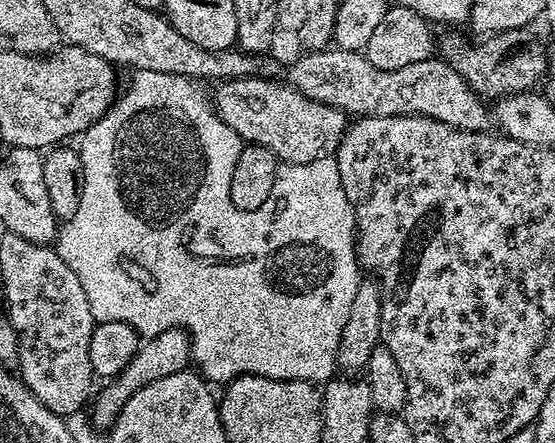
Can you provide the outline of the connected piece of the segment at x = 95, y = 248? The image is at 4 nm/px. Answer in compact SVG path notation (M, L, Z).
M136 70L132 74L133 78L129 81L129 86L124 86L123 92L116 98L109 110L102 115L94 125L82 133L79 137L79 152L81 154L81 162L83 163L83 191L79 199L79 211L75 211L75 215L71 215L71 219L64 222L57 230L57 240L55 248L57 253L63 259L63 263L67 263L67 267L71 267L71 271L75 271L75 275L79 275L79 284L82 285L83 291L87 294L87 303L91 307L91 315L94 322L98 321L122 321L127 323L133 330L142 335L152 335L154 333L162 333L168 329L184 329L189 334L189 352L191 361L199 370L200 376L206 382L221 381L220 383L228 383L234 377L270 377L276 381L308 381L310 383L325 383L334 376L337 355L337 347L339 345L340 336L343 333L343 325L347 321L347 315L351 310L351 305L355 299L355 293L363 280L363 270L357 264L357 246L355 244L355 230L357 221L353 218L353 208L347 199L347 191L343 191L343 183L339 179L339 171L337 170L336 160L332 156L321 157L318 161L312 161L306 165L287 165L282 164L277 170L274 179L274 186L271 187L270 197L258 210L241 211L237 210L234 203L231 203L231 177L235 172L235 163L239 159L243 142L235 131L231 131L231 127L227 127L227 123L223 123L223 119L217 114L216 109L207 100L207 93L200 89L198 82L191 77L183 75L173 75L164 73L163 71L143 71Z

